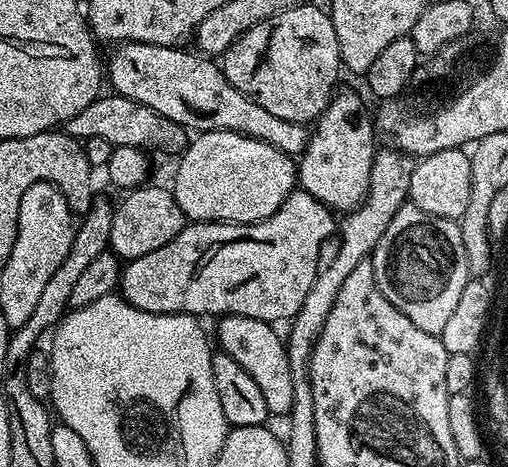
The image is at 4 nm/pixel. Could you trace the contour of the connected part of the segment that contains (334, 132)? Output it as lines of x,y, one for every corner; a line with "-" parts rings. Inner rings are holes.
334,92
329,106
312,126
305,152
299,157
297,180
300,188
315,195
319,203
345,215
356,209
367,195
375,154
375,121
361,110
361,101
355,94
341,92

